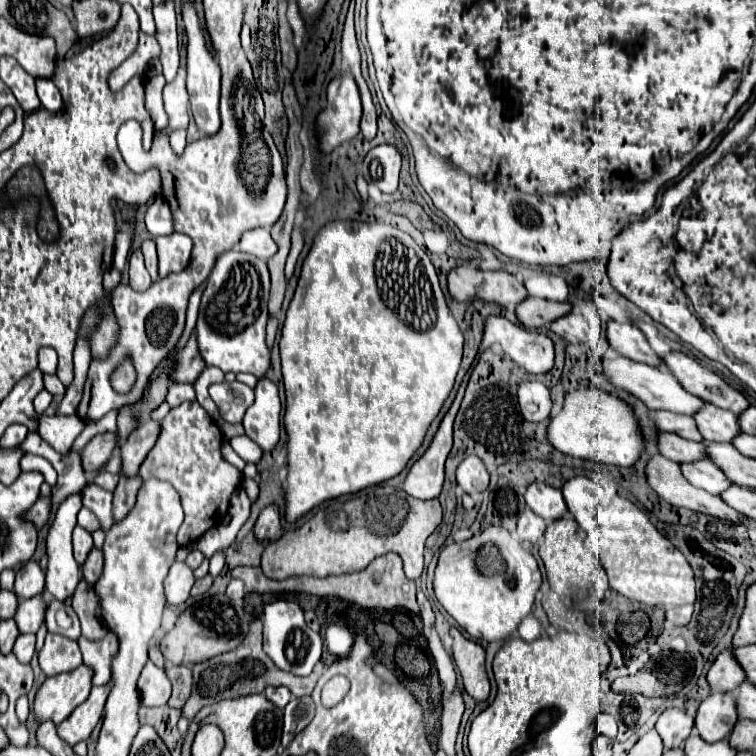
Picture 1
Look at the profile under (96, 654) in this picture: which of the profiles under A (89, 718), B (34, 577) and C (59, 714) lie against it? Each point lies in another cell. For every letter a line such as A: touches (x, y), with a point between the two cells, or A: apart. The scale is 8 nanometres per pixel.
A: touches (101, 685)
B: apart
C: touches (93, 672)

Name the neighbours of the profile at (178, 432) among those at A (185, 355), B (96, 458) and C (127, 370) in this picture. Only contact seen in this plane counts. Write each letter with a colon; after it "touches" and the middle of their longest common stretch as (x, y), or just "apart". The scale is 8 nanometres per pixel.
A: apart
B: apart
C: apart

